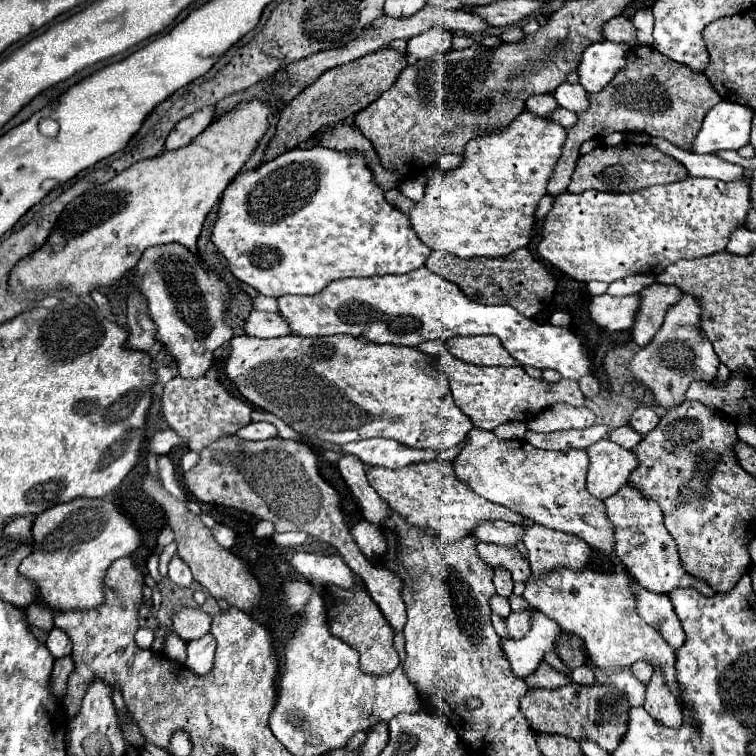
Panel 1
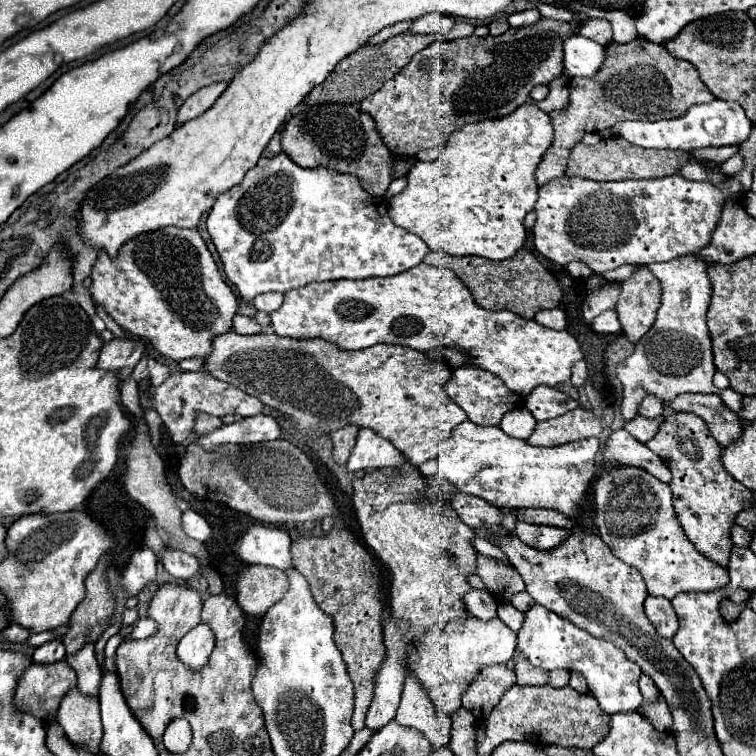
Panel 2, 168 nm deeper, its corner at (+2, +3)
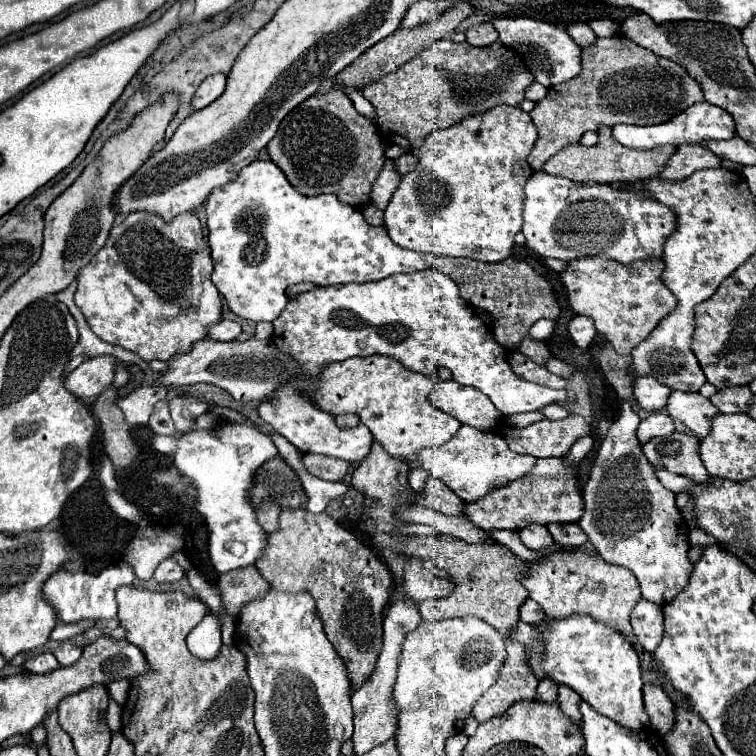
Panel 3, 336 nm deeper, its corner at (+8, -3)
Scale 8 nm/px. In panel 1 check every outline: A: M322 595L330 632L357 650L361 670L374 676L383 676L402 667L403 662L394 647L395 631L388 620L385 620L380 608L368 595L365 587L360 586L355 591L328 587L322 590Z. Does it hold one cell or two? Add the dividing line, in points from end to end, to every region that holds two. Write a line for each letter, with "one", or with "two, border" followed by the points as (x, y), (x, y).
A: one

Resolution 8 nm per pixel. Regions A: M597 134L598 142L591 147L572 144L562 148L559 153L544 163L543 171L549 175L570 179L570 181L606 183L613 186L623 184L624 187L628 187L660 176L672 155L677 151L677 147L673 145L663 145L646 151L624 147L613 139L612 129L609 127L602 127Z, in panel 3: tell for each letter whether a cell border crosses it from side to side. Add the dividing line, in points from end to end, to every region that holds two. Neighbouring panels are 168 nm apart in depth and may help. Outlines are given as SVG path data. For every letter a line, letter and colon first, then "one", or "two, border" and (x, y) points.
A: one

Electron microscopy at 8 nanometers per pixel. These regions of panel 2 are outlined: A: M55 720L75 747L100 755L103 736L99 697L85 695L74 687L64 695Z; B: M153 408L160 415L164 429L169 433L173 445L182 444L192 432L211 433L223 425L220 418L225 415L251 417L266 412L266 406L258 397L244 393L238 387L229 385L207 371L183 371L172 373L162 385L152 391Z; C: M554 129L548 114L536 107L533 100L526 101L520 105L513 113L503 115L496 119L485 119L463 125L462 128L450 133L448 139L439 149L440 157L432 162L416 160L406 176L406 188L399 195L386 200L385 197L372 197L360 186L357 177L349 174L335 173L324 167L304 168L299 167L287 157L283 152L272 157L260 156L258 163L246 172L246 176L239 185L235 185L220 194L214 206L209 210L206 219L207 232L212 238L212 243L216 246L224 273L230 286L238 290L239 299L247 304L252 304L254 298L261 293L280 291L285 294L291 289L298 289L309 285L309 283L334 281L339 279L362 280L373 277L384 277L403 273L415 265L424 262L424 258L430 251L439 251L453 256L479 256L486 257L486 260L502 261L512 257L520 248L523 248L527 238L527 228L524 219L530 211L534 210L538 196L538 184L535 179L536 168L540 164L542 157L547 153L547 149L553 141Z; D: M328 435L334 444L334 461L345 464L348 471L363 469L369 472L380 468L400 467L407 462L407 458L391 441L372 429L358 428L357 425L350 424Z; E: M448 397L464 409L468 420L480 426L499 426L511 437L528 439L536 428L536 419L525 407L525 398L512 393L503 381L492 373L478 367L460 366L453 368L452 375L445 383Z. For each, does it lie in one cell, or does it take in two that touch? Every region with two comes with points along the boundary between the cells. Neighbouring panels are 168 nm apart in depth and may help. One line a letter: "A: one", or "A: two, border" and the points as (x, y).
A: one
B: two, border (220, 417), (200, 411), (194, 417), (193, 431)
C: two, border (388, 200), (387, 215), (389, 218), (395, 224), (415, 234), (430, 250)
D: two, border (359, 428), (353, 447), (349, 451), (346, 464)
E: two, border (524, 406), (512, 409), (500, 421), (499, 426)

